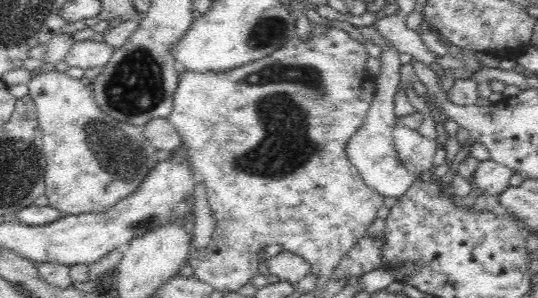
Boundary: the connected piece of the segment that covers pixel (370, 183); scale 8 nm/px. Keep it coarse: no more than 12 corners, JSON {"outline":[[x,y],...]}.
{"outline":[[381,50],[364,124],[345,155],[369,189],[406,195],[416,178],[397,159],[398,51]]}

